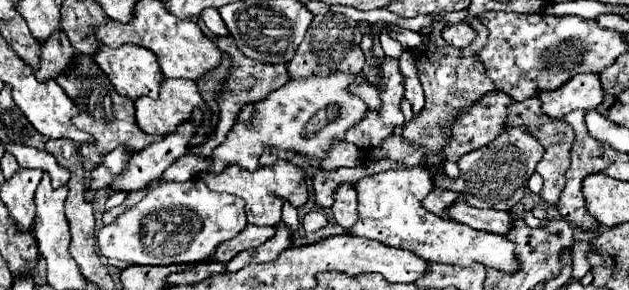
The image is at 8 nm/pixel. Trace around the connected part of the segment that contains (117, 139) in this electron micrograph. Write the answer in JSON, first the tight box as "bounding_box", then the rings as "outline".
{"bounding_box":[55,54,157,164],"outline":[[[75,54],[71,66],[59,74],[55,78],[55,82],[67,92],[67,96],[75,102],[75,106],[79,108],[79,118],[77,118],[77,126],[85,132],[89,132],[95,140],[89,144],[79,146],[79,152],[83,158],[87,158],[93,164],[101,162],[101,156],[111,152],[117,146],[127,146],[129,150],[143,150],[145,146],[153,144],[157,140],[157,136],[149,136],[145,132],[139,130],[137,122],[135,122],[135,108],[133,108],[133,100],[127,100],[125,96],[119,96],[113,88],[113,84],[109,82],[107,74],[103,70],[99,70],[95,56],[93,54]]]}

